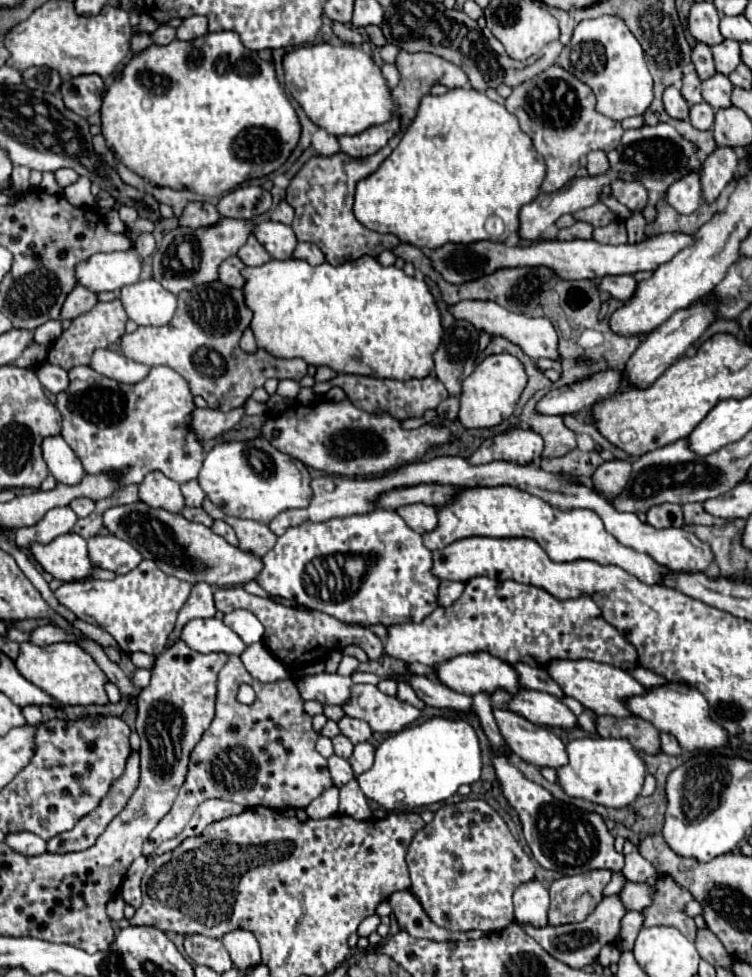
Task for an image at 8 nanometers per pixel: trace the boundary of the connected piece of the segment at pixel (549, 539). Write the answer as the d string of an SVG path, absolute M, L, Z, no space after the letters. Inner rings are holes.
M476 486L476 488L460 488L454 498L438 508L438 524L434 530L424 534L424 544L430 550L444 548L462 538L470 536L492 536L492 538L532 538L546 548L546 554L554 562L572 562L572 560L594 560L602 566L616 564L626 568L632 576L638 576L644 584L658 584L664 574L670 570L650 556L640 554L632 548L626 548L610 536L596 512L590 510L574 510L574 512L558 512L558 508L550 508L538 496L530 496L528 492L518 492L514 486Z

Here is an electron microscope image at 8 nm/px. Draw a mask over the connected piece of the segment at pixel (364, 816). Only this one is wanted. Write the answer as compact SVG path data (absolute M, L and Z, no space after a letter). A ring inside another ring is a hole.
M350 780L346 786L340 788L340 810L338 812L352 816L356 820L368 820L372 816L366 796L362 794L356 780Z

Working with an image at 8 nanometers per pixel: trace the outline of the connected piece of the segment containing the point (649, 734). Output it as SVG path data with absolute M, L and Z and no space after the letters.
M598 716L596 720L598 734L602 738L626 738L638 752L658 754L660 752L660 732L646 720L638 716L614 718L614 716Z

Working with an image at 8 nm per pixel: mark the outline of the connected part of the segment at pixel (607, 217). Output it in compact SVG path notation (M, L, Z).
M596 202L584 210L578 210L572 216L574 216L574 220L582 220L582 222L588 222L592 226L606 226L606 224L618 220L618 216L602 202Z

